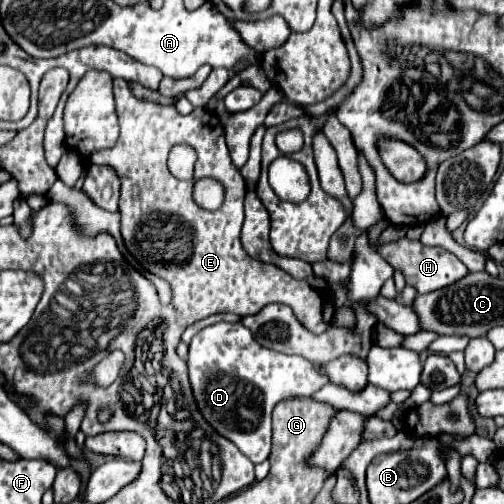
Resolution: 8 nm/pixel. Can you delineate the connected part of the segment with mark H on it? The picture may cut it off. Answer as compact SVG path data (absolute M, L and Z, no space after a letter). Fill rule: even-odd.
M401 239L397 243L387 243L377 247L377 251L381 255L385 255L385 259L395 265L395 269L401 269L405 273L405 279L409 285L413 285L417 289L417 293L431 293L437 289L443 289L459 279L463 279L469 269L457 259L457 255L453 255L451 251L443 249L443 247L425 247L421 245L421 241L411 241L411 239Z

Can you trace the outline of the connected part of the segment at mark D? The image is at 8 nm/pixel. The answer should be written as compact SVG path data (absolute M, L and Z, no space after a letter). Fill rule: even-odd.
M221 321L209 325L189 343L187 371L201 415L253 463L263 463L271 453L271 411L281 397L309 397L327 385L327 377L317 369L319 365L303 357L285 357L257 345L251 331L241 323Z

